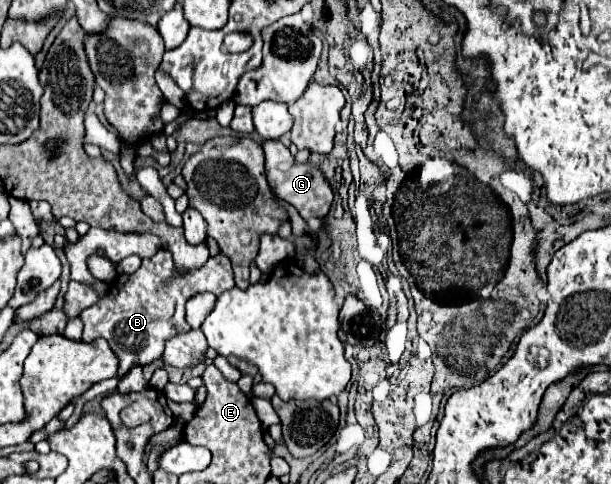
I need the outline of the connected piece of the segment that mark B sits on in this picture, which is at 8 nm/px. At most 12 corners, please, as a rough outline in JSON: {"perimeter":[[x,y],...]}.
{"perimeter":[[161,248],[81,312],[117,376],[187,332],[185,302],[233,288],[227,256],[177,274]]}

